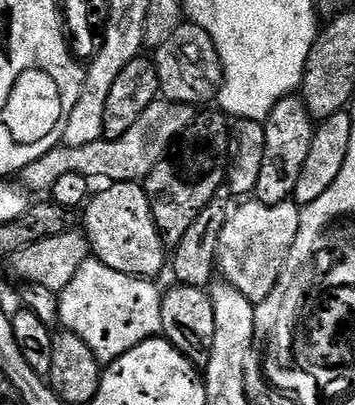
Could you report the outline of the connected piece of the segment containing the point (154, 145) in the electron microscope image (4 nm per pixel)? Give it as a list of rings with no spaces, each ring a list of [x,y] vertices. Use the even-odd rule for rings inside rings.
[[[159,98],[157,103],[148,105],[148,109],[140,113],[140,121],[136,121],[136,125],[132,125],[132,129],[128,129],[128,133],[124,133],[118,139],[103,137],[92,145],[79,147],[58,145],[55,151],[54,148],[47,150],[46,154],[32,161],[32,165],[21,171],[21,186],[27,192],[35,191],[38,197],[42,197],[50,193],[57,179],[66,173],[82,174],[89,181],[96,179],[106,179],[105,181],[110,183],[145,181],[152,173],[152,169],[156,169],[158,162],[166,158],[178,136],[184,133],[184,129],[188,129],[195,114],[195,108],[191,104],[174,103],[171,99]]]

